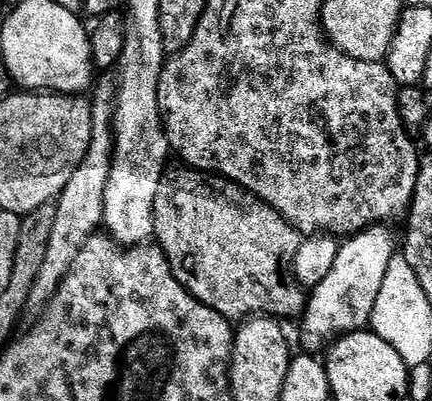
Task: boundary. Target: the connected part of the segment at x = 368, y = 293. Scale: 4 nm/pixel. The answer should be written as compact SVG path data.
M387 227L364 229L344 240L333 263L333 271L325 275L321 284L310 290L307 308L301 314L303 341L308 350L317 351L322 345L330 346L336 339L366 330L371 323L373 307L377 307L377 295L381 295L381 283L385 283L385 271L396 257L395 241Z

